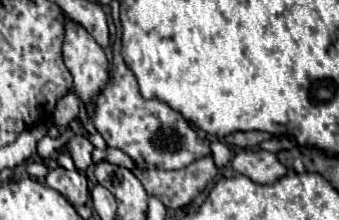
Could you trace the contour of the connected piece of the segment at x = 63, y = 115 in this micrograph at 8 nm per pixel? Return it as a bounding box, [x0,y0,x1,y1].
[53,90,79,128]

